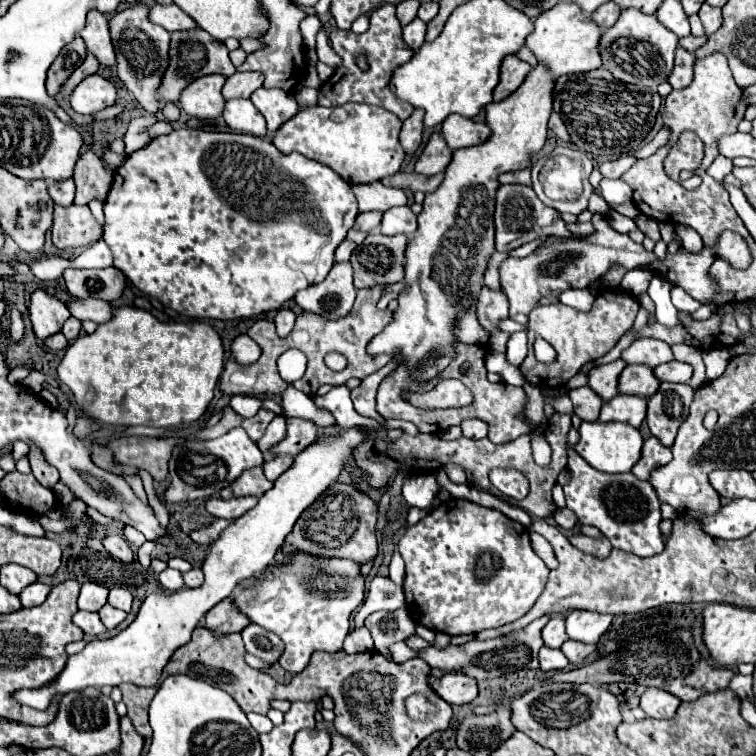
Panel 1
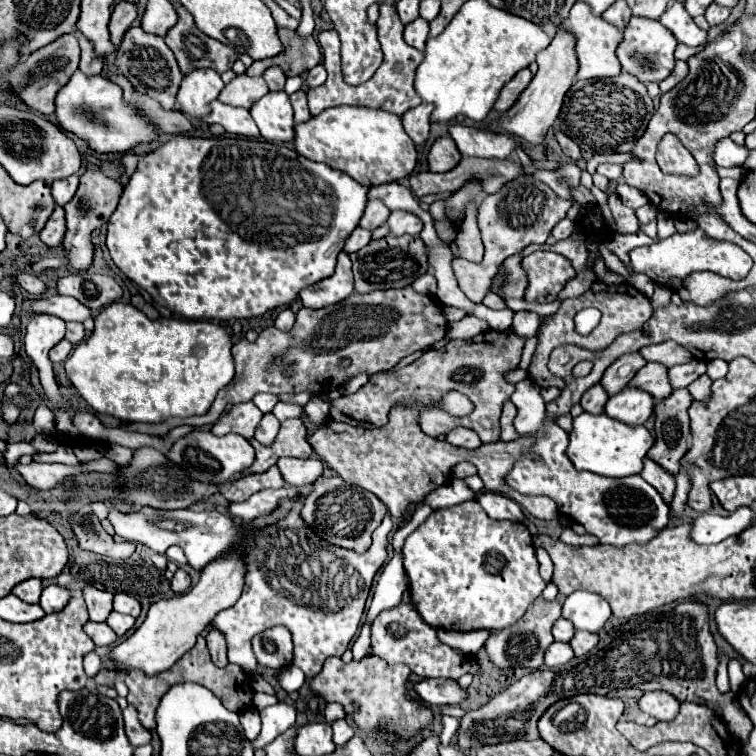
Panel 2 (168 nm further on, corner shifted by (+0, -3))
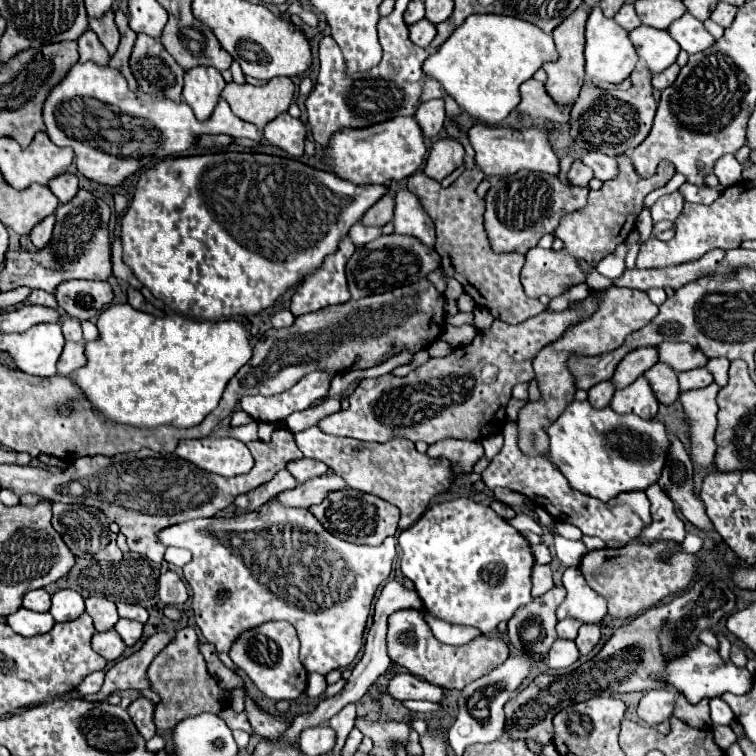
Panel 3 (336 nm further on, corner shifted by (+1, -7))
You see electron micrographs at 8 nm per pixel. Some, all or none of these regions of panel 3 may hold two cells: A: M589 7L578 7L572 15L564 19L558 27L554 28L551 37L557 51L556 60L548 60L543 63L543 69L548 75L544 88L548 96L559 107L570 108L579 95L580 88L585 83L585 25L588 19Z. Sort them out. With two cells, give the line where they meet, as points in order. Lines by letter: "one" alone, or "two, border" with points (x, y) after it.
A: one

